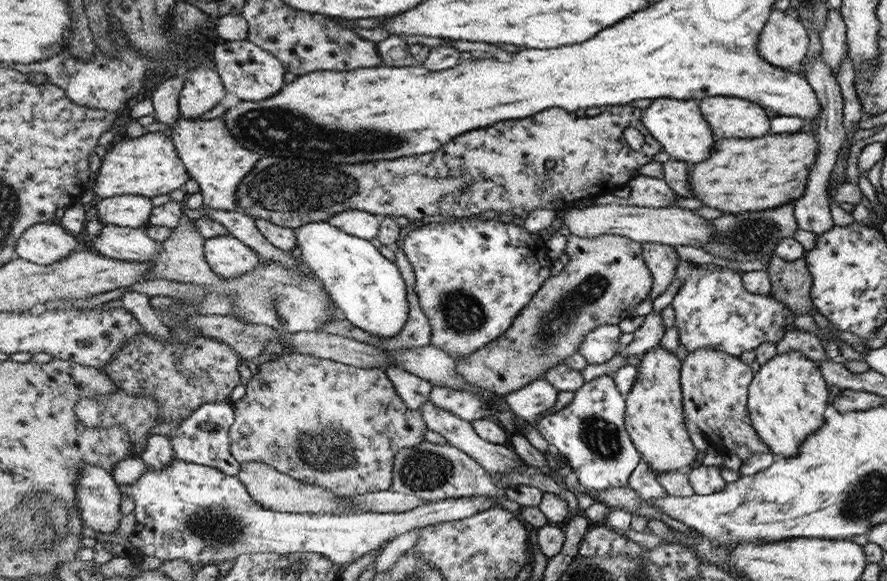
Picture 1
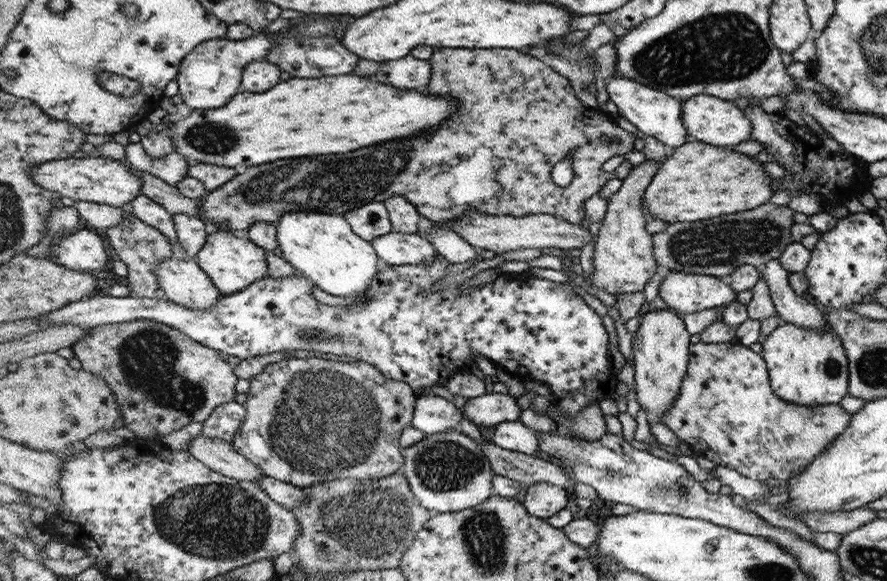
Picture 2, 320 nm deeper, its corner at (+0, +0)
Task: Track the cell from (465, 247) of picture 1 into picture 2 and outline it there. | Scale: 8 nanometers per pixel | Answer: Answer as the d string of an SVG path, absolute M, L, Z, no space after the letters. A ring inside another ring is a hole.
M391 231L382 237L372 240L372 246L375 247L381 260L386 262L386 265L420 265L422 263L428 264L434 261L438 256L437 251L433 244L422 234L416 233L403 233Z

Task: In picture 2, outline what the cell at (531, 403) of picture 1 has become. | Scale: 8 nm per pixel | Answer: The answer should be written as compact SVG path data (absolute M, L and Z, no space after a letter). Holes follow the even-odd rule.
M503 389L468 399L460 405L460 409L463 417L477 427L521 420L525 414L516 403L516 399Z

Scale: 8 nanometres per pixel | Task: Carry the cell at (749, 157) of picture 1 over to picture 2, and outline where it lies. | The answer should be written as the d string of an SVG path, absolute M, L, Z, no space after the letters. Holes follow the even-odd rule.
M704 142L684 143L666 157L641 196L645 216L660 218L668 224L696 222L768 203L773 195L774 178L767 175L762 165L754 157L726 150L726 147Z

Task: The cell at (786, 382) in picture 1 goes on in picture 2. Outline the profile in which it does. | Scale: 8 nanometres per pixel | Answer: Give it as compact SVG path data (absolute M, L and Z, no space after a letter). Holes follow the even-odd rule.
M780 323L762 342L771 386L786 402L804 406L838 404L850 388L850 359L835 330L818 331Z

